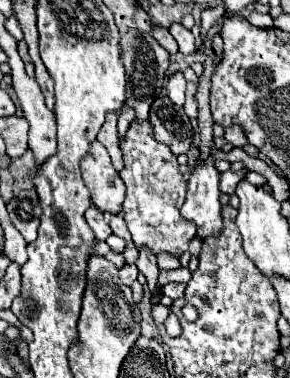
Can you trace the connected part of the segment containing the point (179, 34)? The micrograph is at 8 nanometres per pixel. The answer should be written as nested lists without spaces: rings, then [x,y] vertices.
[[[174,23],[174,25],[170,27],[170,33],[172,33],[172,37],[178,41],[178,45],[180,45],[180,53],[184,53],[184,55],[188,55],[188,53],[196,53],[194,35],[192,35],[184,25]]]

